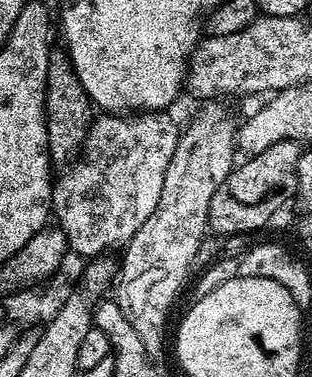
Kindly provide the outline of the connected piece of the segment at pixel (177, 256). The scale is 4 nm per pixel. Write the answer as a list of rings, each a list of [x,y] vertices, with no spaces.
[[[208,101],[196,115],[196,120],[180,132],[180,140],[174,149],[174,157],[166,169],[166,177],[162,181],[162,197],[158,197],[158,205],[154,205],[154,213],[146,217],[142,229],[134,233],[134,237],[123,248],[124,260],[118,263],[118,282],[115,284],[116,295],[114,301],[126,313],[126,321],[134,325],[134,330],[142,337],[142,345],[146,345],[146,353],[153,357],[164,347],[164,326],[168,323],[168,310],[172,302],[180,295],[184,282],[188,279],[188,270],[204,243],[204,231],[209,230],[208,214],[210,201],[213,200],[214,191],[222,185],[224,179],[233,171],[237,162],[238,148],[236,145],[237,120],[228,116],[224,107],[219,107],[219,102]]]

